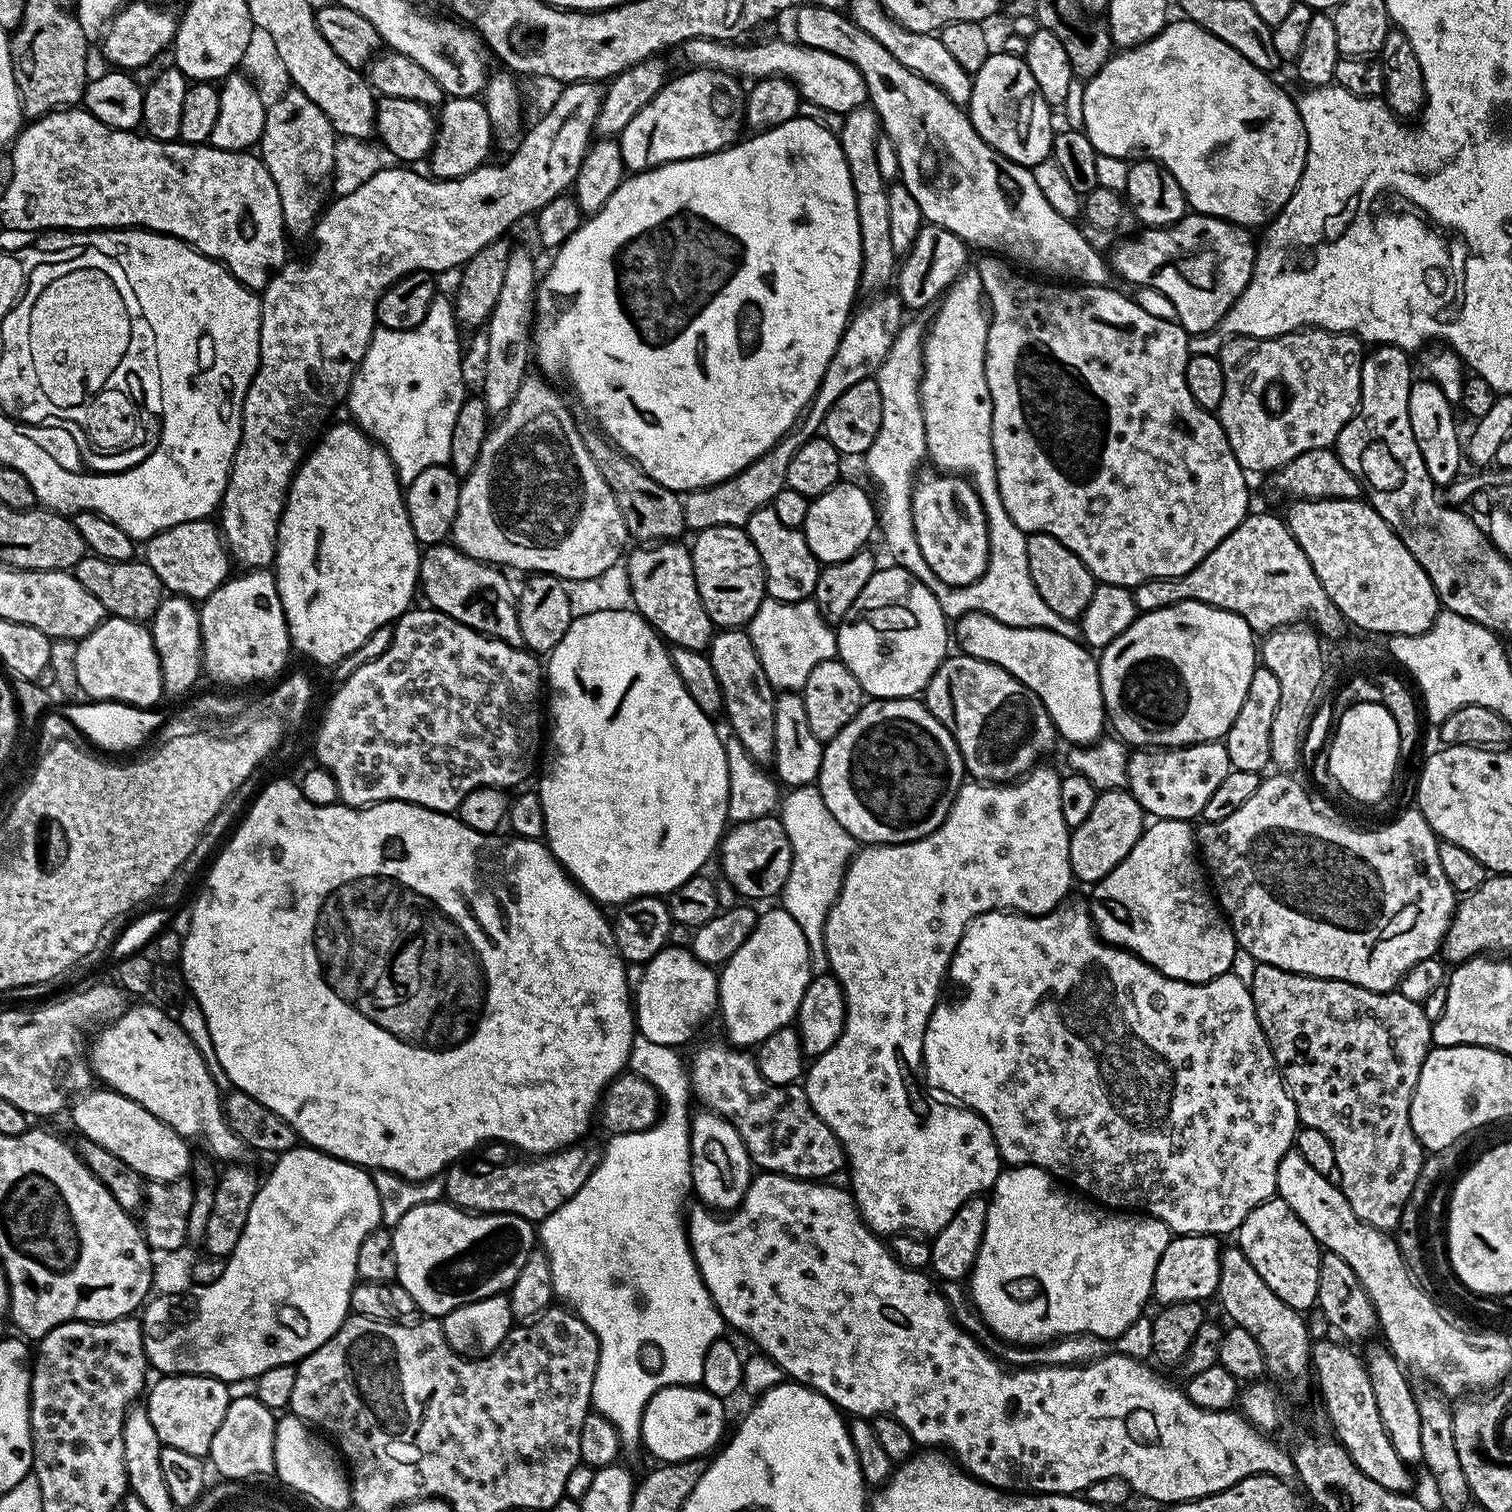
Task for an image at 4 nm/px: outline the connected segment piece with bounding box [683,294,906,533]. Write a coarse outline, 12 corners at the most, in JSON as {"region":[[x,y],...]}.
{"region":[[855,309],[796,427],[737,476],[683,497],[693,533],[744,528],[854,382],[875,377],[906,309]]}

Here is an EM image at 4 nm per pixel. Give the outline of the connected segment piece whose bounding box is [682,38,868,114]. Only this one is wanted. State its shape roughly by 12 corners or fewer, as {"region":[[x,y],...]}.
{"region":[[784,38],[689,40],[692,68],[787,77],[807,103],[841,114],[868,100],[850,62]]}

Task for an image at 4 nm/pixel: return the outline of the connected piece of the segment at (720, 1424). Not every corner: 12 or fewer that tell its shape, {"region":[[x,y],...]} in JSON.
{"region":[[671,1384],[650,1398],[640,1438],[666,1464],[725,1439],[725,1401]]}

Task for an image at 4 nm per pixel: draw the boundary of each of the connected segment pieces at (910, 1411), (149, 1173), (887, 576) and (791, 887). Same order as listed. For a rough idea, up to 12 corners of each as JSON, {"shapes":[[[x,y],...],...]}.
{"shapes":[[[847,1187],[686,1227],[729,1329],[1008,1494],[1296,1476],[1132,1356],[984,1352]],[[100,1086],[75,1097],[80,1136],[145,1181],[189,1175],[189,1141]],[[881,567],[836,628],[878,700],[923,693],[949,655],[941,601]],[[816,784],[791,789],[778,819],[792,847],[782,907],[829,971],[826,918],[858,841]]]}

